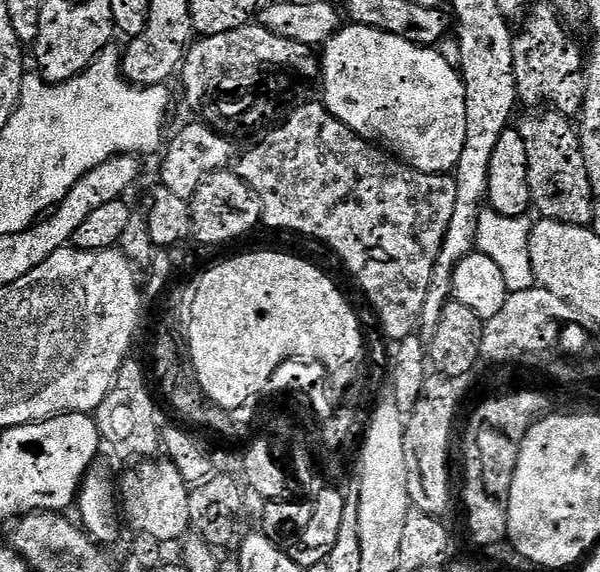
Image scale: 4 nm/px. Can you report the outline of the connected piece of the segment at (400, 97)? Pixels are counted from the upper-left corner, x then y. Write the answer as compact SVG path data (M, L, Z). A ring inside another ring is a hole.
M344 25L332 38L322 47L321 50L323 95L321 101L341 124L345 124L354 134L360 134L366 142L378 144L388 154L396 157L401 162L420 170L426 174L445 174L454 171L455 165L461 160L461 148L465 148L465 128L467 127L467 117L465 116L465 88L463 79L456 67L449 65L443 59L442 53L438 49L419 46L415 42L405 40L401 36L387 34L383 30L374 30L364 26Z

